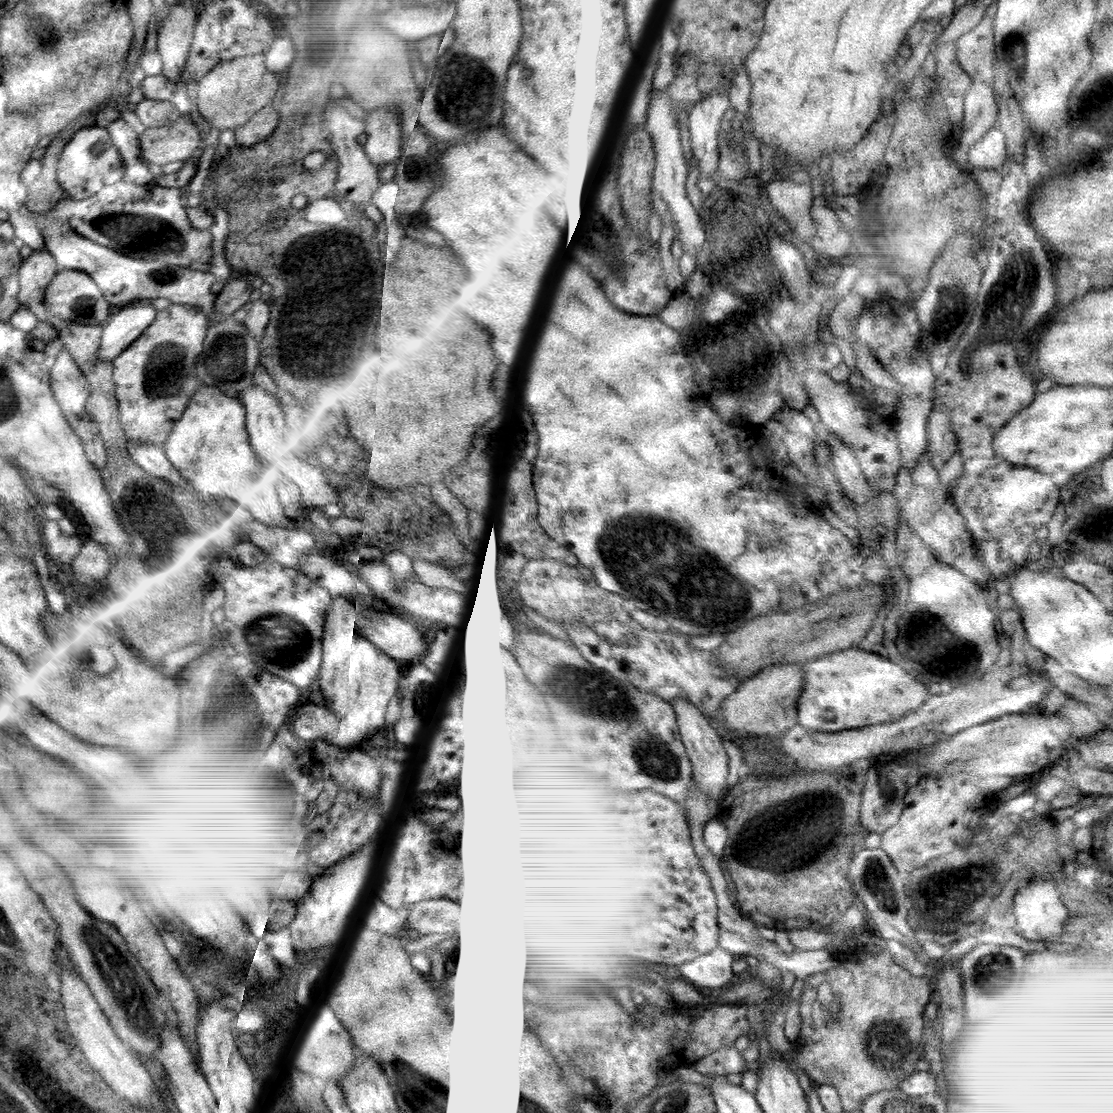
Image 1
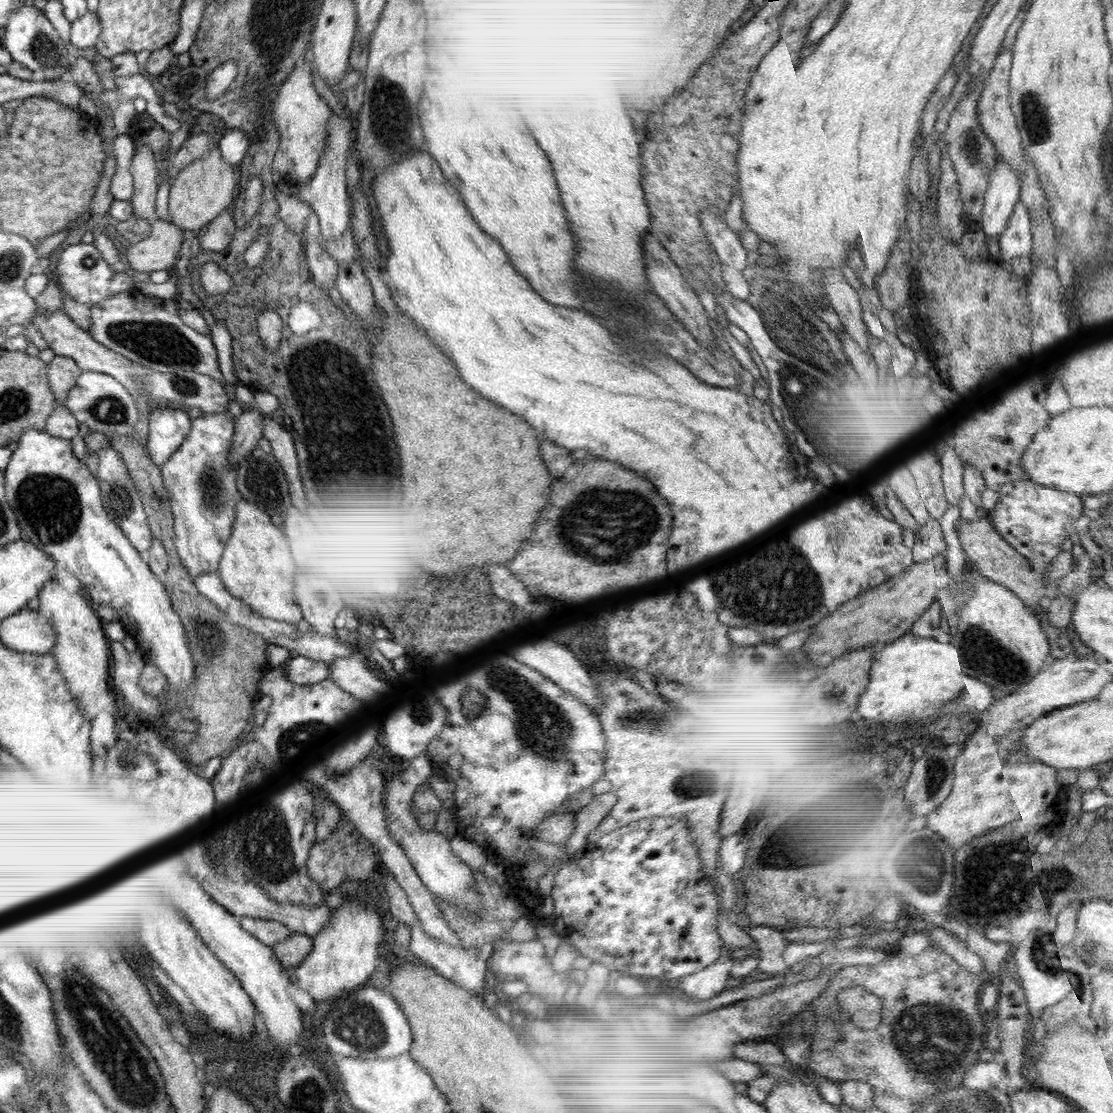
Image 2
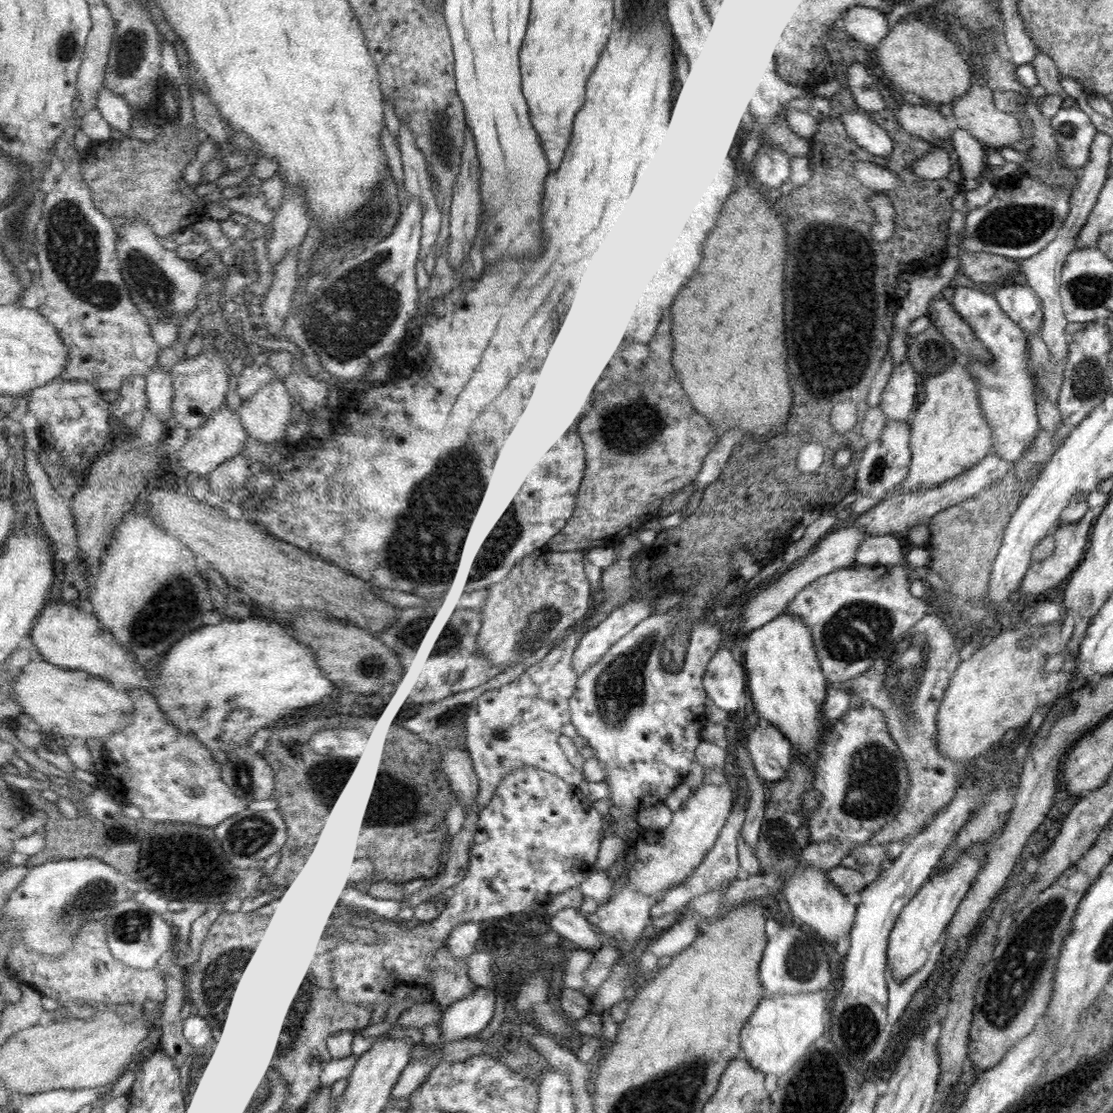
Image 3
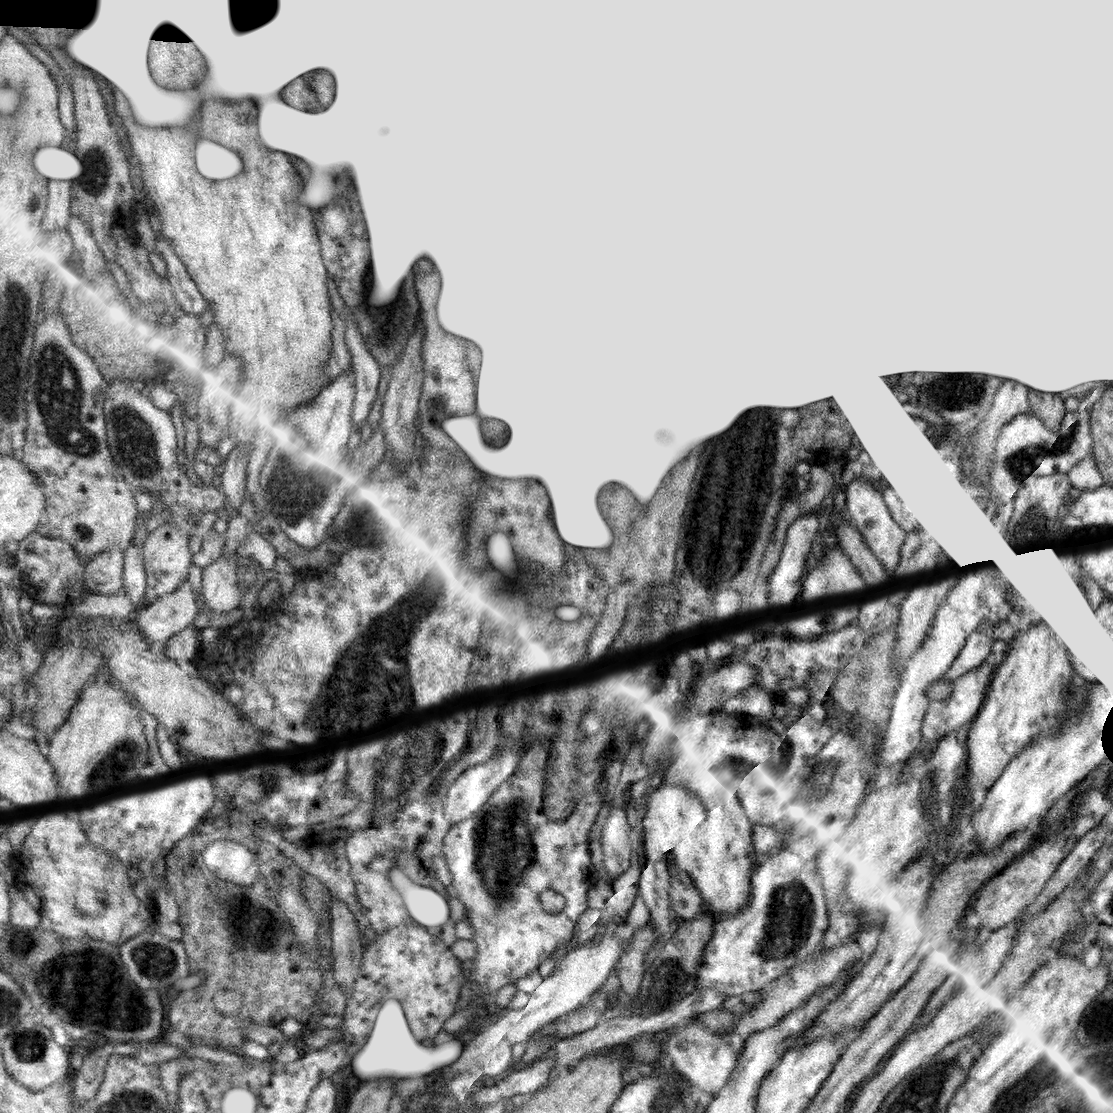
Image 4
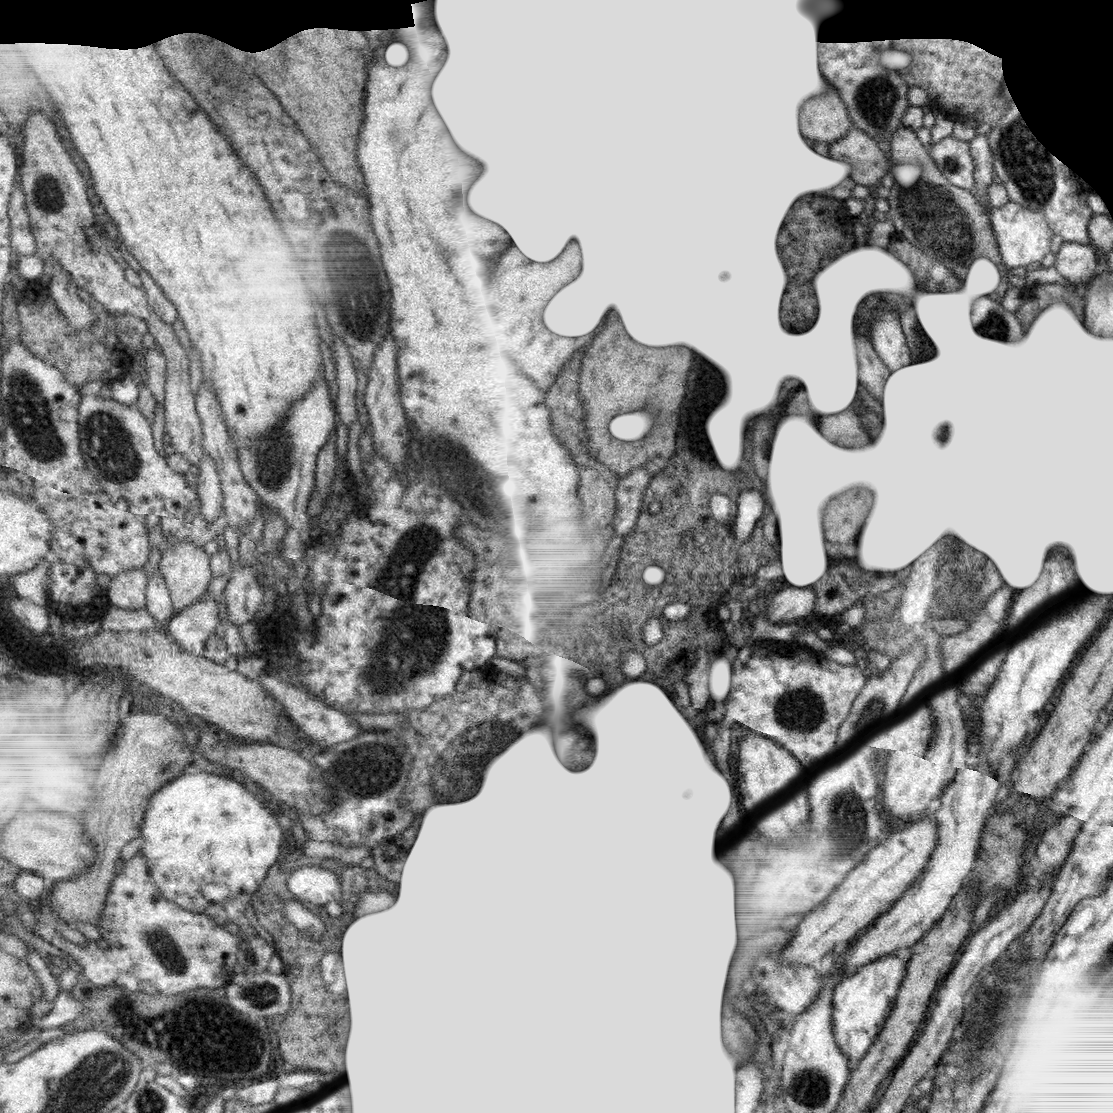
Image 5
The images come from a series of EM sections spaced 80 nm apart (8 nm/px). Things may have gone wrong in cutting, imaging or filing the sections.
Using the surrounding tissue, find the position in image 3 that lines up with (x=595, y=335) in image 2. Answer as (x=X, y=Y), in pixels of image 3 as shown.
(x=543, y=209)

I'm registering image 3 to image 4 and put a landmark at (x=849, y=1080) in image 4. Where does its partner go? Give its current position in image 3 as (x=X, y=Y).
(x=958, y=936)

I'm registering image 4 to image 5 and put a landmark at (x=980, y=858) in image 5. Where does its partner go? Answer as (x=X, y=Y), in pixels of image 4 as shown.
(x=920, y=966)

